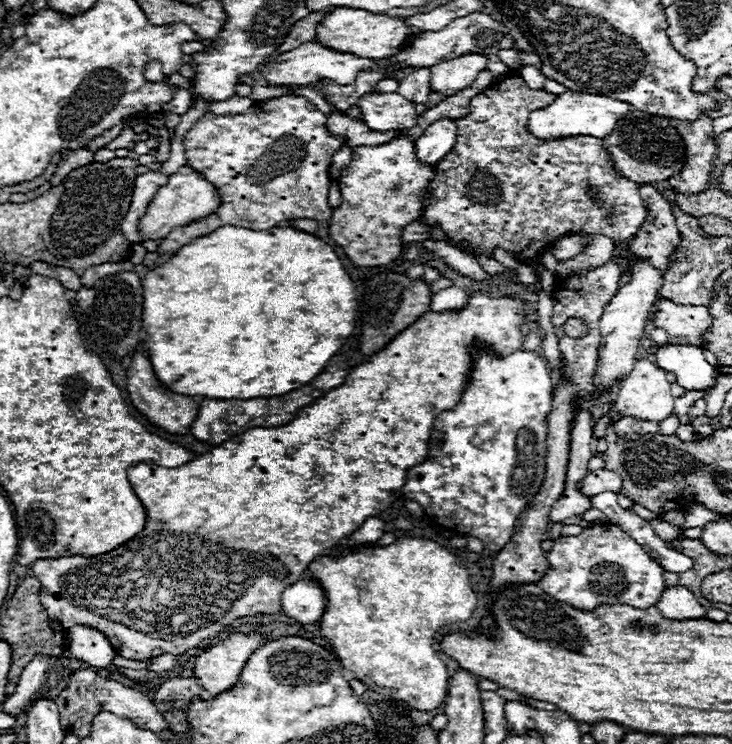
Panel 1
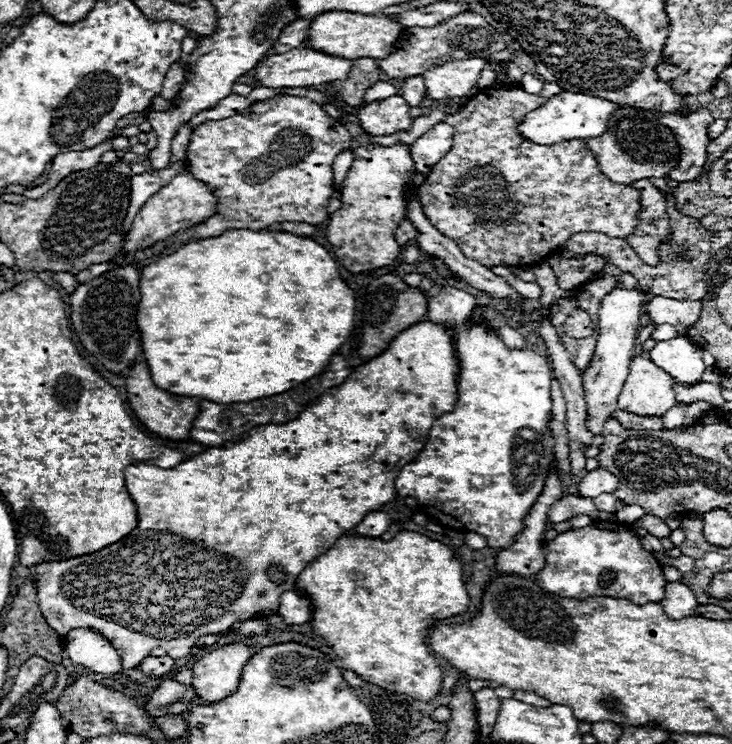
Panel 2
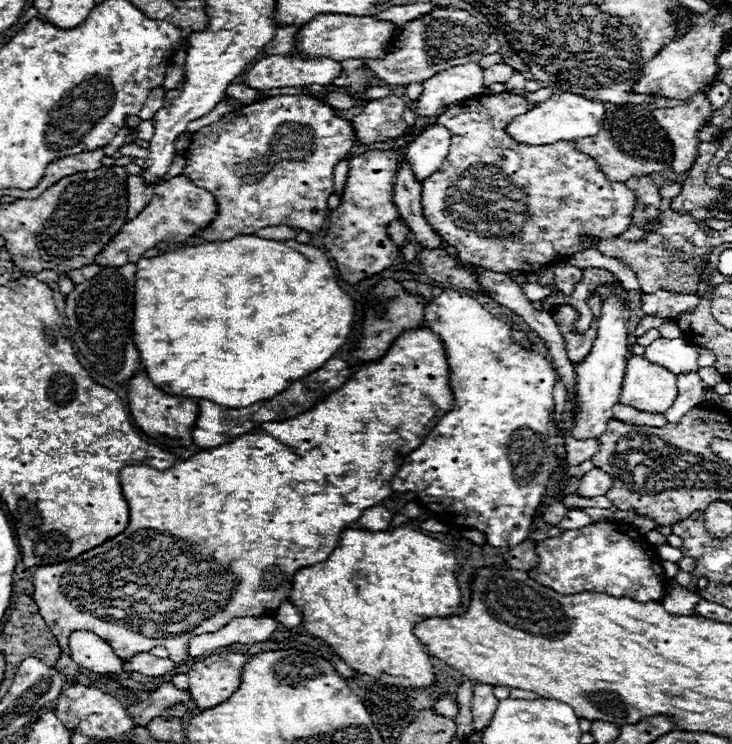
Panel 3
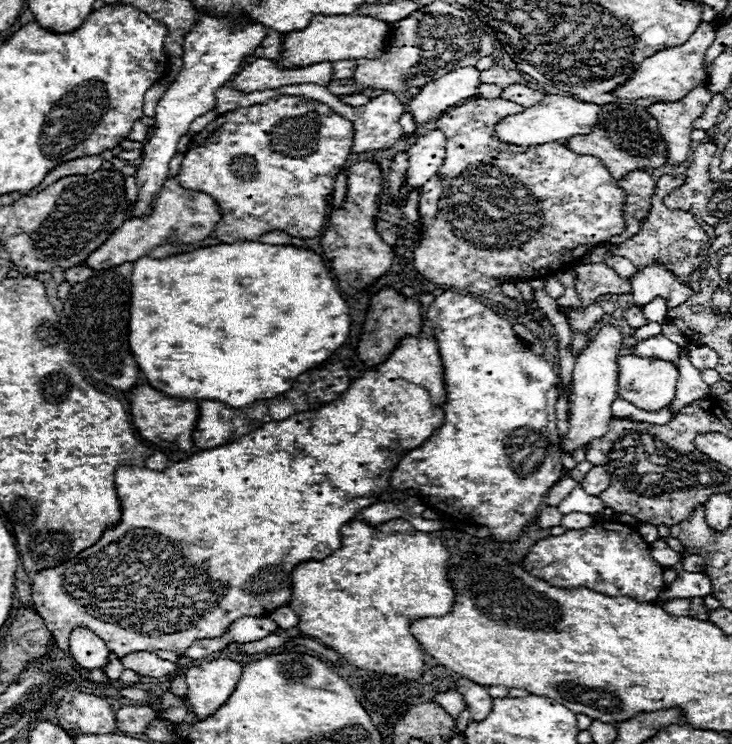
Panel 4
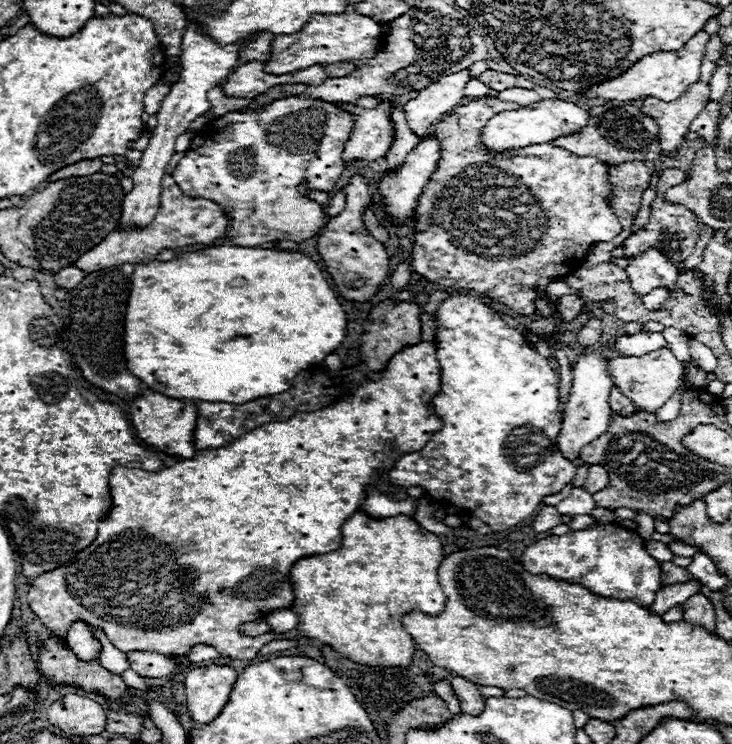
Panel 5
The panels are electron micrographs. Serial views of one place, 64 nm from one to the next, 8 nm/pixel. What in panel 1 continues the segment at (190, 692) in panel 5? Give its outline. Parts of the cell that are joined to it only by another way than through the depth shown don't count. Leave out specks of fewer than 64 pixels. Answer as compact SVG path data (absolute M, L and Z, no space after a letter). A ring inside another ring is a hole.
M228 634L216 646L204 650L194 664L194 674L210 696L232 688L238 682L250 654L266 642L266 634Z

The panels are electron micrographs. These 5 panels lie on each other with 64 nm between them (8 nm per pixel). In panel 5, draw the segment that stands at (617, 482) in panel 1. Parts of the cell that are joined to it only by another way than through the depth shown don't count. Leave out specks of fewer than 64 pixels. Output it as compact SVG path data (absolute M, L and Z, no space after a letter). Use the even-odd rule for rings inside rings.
M590 466L588 470L588 478L586 478L586 484L584 484L584 490L594 494L594 492L600 492L608 486L608 472L602 468L602 466Z

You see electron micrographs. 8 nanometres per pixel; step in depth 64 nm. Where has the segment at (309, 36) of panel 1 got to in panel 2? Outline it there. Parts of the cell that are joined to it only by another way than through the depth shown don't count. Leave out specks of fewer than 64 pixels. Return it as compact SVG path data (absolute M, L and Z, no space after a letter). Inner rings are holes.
M302 18L302 20L296 20L292 24L288 24L288 28L284 30L284 34L280 36L280 42L274 46L274 52L280 54L280 52L288 52L300 44L304 44L308 40L308 28L310 28L312 20L310 18Z

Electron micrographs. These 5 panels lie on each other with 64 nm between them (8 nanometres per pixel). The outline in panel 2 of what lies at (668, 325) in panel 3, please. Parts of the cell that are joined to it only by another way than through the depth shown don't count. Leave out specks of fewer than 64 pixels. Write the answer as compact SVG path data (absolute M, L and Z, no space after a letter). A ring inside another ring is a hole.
M664 324L664 326L656 326L654 330L652 330L652 334L650 334L656 342L662 342L662 340L670 340L670 338L676 338L676 330L672 328L672 326L668 326L668 324Z

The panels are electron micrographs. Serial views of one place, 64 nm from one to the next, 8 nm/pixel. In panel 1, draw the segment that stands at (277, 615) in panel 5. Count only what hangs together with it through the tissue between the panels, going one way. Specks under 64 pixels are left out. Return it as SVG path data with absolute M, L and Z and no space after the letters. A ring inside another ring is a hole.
M302 578L300 582L292 584L292 588L286 588L286 592L282 594L282 612L300 624L318 622L324 610L326 594L314 578Z

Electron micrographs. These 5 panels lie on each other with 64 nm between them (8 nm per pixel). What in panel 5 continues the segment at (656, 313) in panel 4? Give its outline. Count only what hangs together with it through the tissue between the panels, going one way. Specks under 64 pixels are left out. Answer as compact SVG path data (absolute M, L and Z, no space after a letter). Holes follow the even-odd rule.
M660 287L654 289L650 294L643 298L643 303L649 310L659 310L663 308L663 304L668 298L666 288Z

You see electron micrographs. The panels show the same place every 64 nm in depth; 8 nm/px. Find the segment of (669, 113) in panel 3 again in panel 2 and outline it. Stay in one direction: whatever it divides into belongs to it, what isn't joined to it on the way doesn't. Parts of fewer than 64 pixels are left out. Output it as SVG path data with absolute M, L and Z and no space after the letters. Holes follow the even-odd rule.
M704 108L692 112L690 116L682 118L676 114L658 114L668 128L672 128L678 144L680 144L680 164L670 172L674 182L688 182L700 178L706 164L706 148L710 144L708 126L714 122L712 114Z

